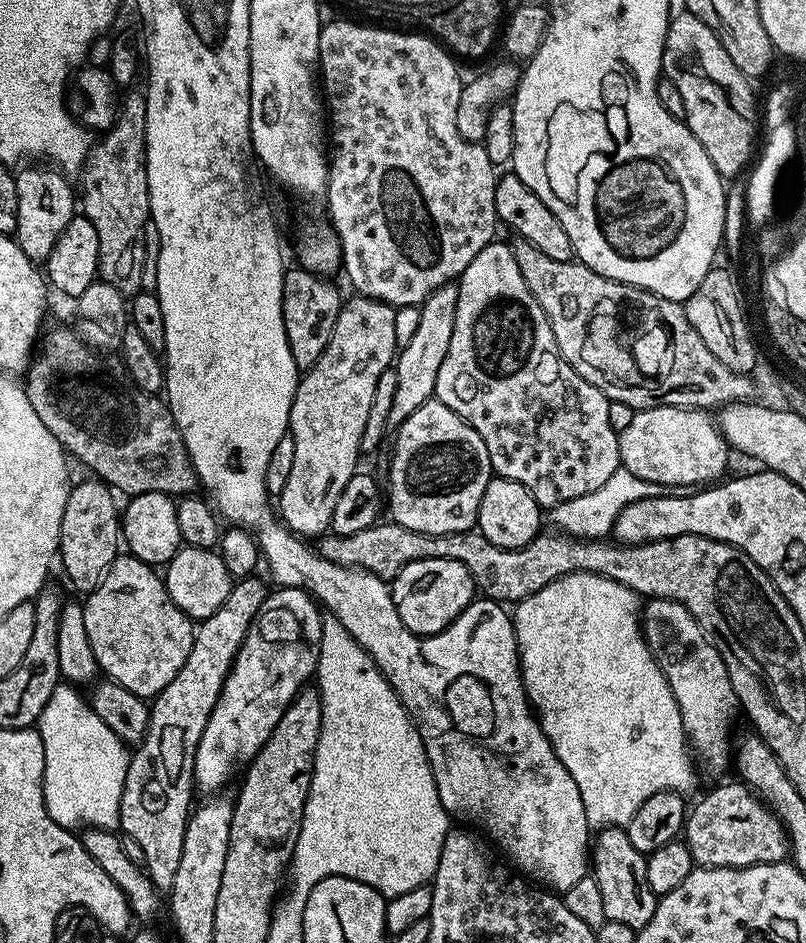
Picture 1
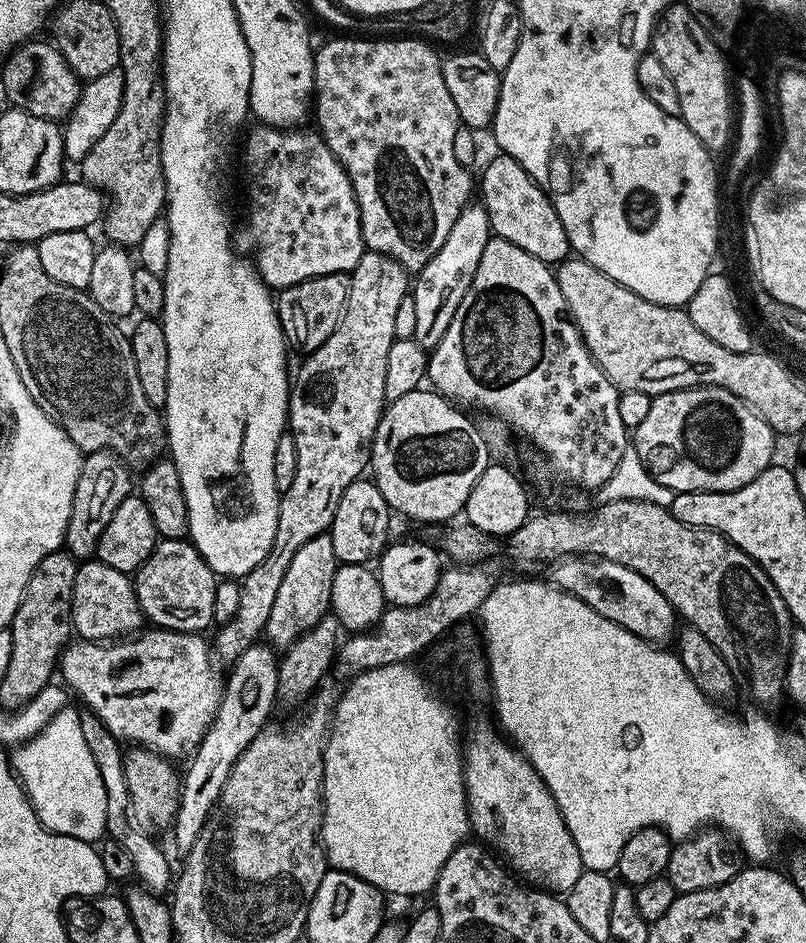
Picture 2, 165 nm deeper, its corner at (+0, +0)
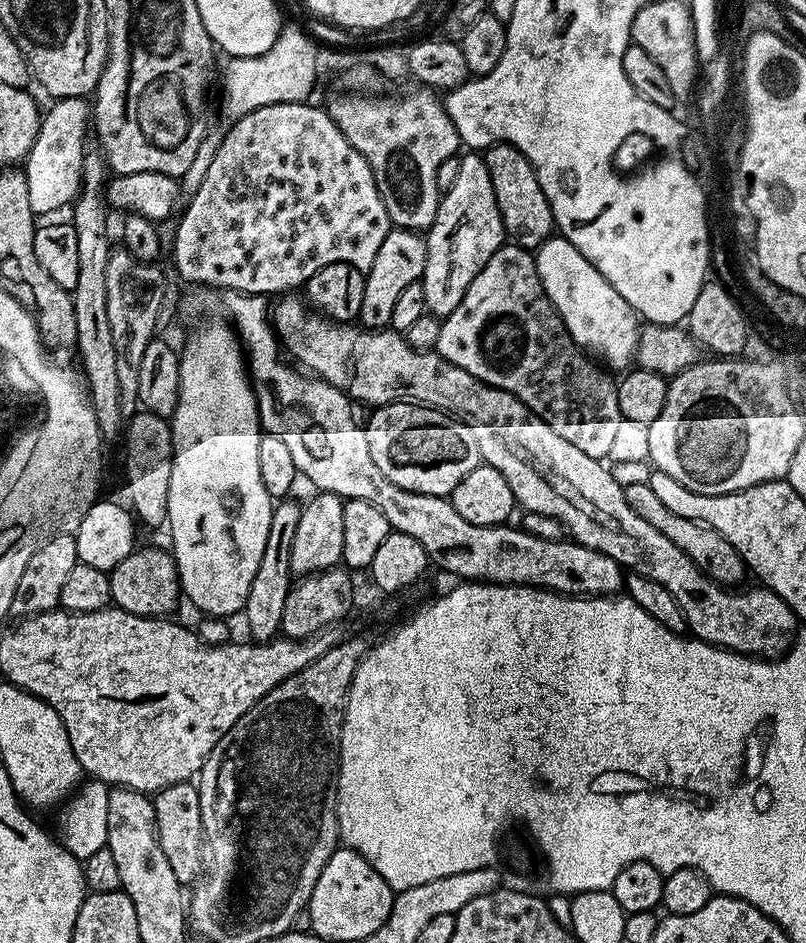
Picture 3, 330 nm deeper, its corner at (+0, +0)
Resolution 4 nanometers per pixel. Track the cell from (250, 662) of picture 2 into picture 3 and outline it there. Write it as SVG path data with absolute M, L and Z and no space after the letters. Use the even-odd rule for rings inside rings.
M284 498L273 507L270 518L270 534L266 538L266 550L262 550L262 562L258 562L258 574L250 582L250 594L244 603L242 619L248 623L248 632L253 641L267 642L277 639L282 626L282 610L286 606L286 594L294 583L290 553L294 547L294 534L298 531L301 505L292 498Z

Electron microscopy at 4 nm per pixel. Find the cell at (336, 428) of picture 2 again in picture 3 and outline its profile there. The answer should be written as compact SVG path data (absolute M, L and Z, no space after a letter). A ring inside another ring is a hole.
M403 230L389 231L382 246L378 246L374 266L370 266L370 270L364 277L362 310L358 317L359 323L363 327L369 330L384 330L391 325L394 306L398 303L402 290L406 290L406 286L417 283L423 277L427 249L428 246L423 235Z

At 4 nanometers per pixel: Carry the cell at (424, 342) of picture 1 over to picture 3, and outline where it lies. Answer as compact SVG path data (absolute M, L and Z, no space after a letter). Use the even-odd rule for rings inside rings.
M483 155L460 156L454 186L440 197L438 214L426 232L426 266L422 283L428 312L437 318L451 314L462 302L470 282L478 278L478 270L506 243L502 214L494 198L494 182Z

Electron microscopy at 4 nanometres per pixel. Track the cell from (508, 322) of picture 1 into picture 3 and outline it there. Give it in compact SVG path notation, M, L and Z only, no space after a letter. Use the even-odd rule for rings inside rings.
M505 243L493 254L490 262L478 270L478 278L470 282L462 302L458 302L451 314L443 317L435 351L446 362L474 374L474 378L517 396L535 416L550 426L550 430L562 434L562 438L578 446L578 450L586 450L590 458L604 460L610 454L610 445L614 443L618 422L622 418L618 410L616 384L599 363L585 355L564 329L562 318L544 294L536 257L529 249Z

